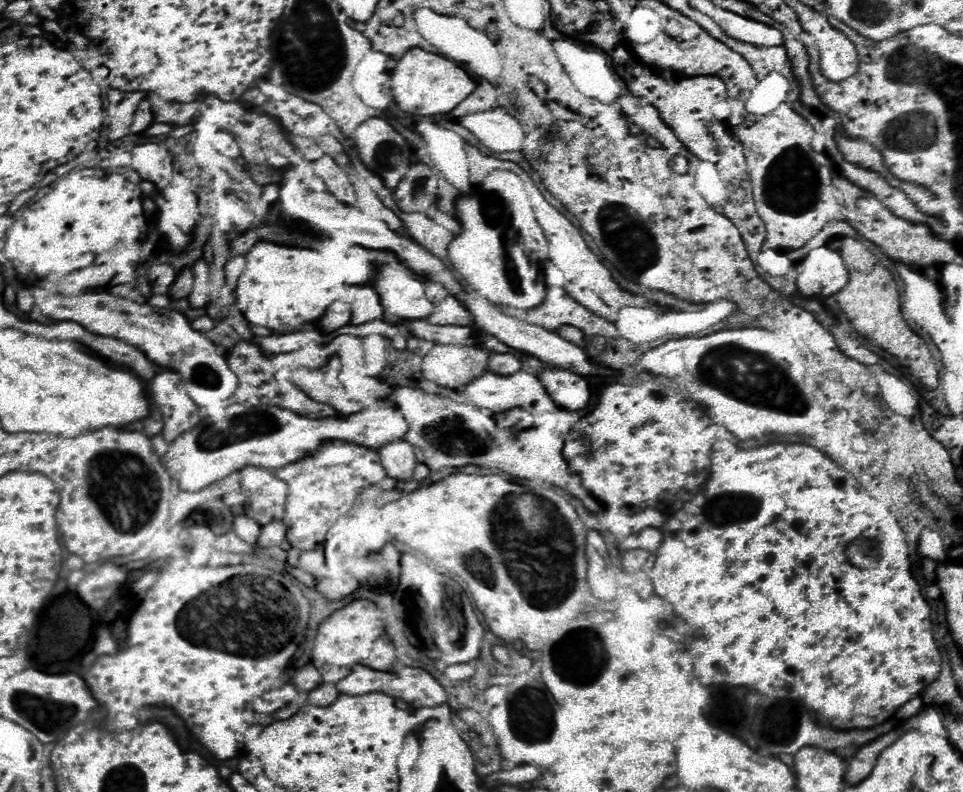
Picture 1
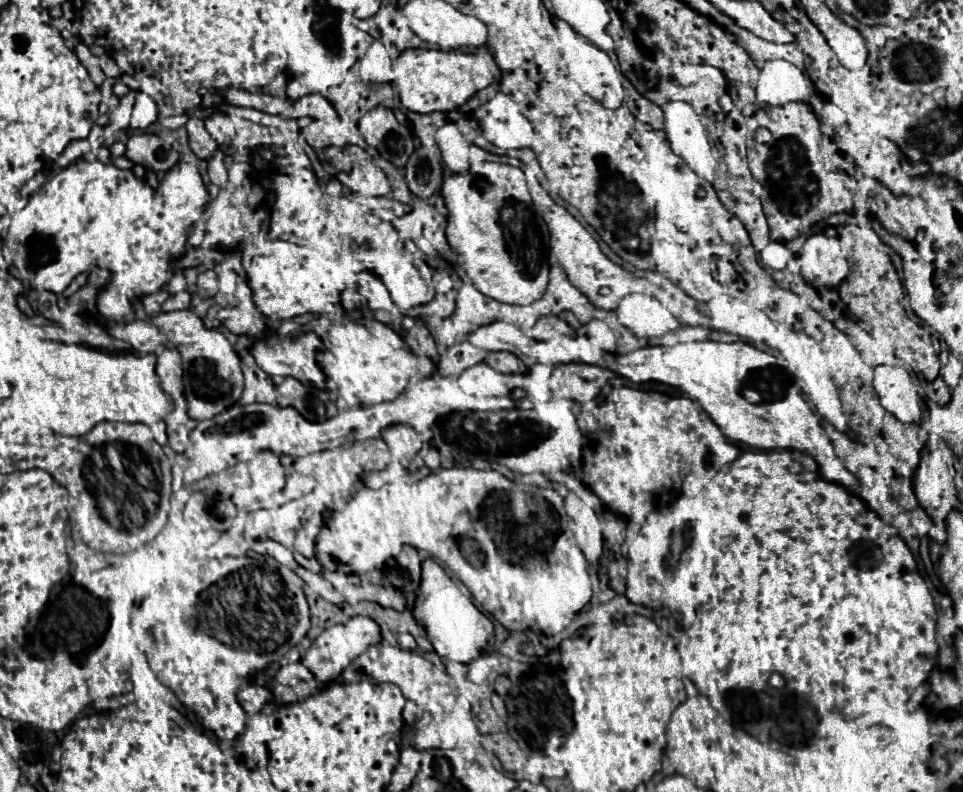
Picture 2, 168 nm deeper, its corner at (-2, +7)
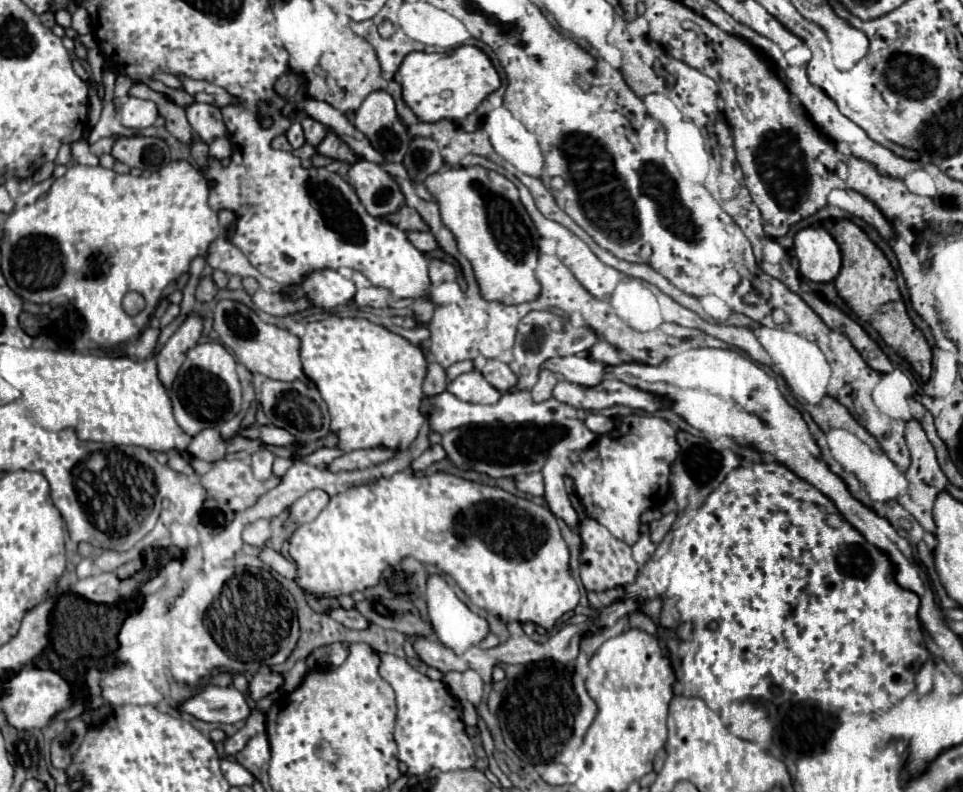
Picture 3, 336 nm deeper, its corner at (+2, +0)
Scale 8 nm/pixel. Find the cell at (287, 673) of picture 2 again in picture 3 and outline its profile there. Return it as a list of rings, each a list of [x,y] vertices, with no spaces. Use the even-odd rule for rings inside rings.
[[[254,673],[254,677],[248,681],[248,693],[254,703],[280,687],[282,687],[282,677],[278,673]]]

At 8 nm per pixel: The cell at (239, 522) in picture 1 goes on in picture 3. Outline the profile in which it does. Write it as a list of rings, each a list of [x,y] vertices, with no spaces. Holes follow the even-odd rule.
[[[258,519],[256,523],[246,525],[244,533],[242,533],[244,543],[248,545],[256,545],[256,547],[264,547],[266,541],[270,539],[270,521],[268,519]]]

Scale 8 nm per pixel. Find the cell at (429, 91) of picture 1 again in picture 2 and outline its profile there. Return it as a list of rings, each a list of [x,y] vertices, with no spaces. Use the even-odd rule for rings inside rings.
[[[410,48],[402,52],[394,66],[394,84],[398,86],[398,96],[400,96],[400,106],[408,112],[418,112],[418,114],[430,114],[434,110],[454,110],[462,106],[468,98],[472,98],[478,90],[490,86],[492,82],[492,72],[488,68],[488,62],[478,56],[476,52],[468,50],[438,50],[438,48],[428,48],[428,50],[416,50]]]

